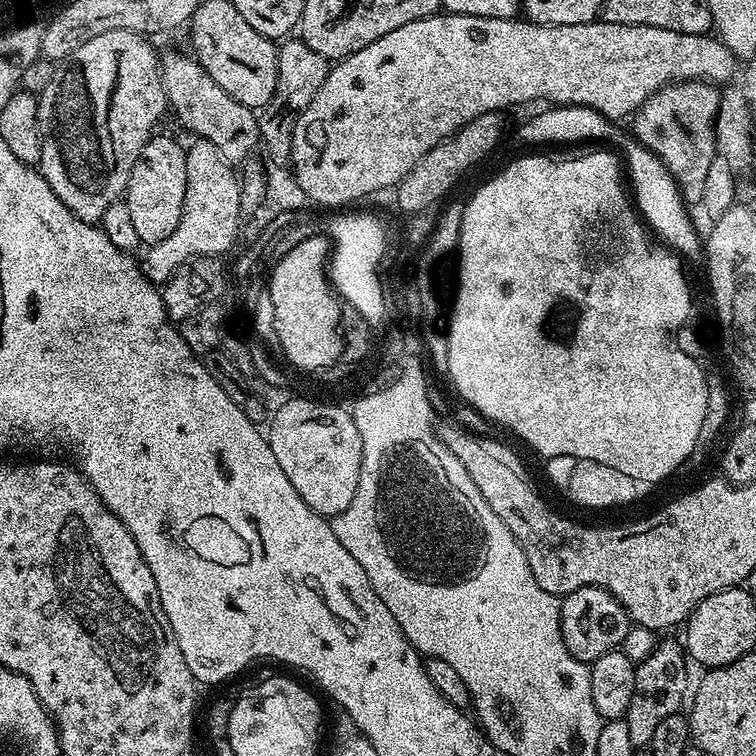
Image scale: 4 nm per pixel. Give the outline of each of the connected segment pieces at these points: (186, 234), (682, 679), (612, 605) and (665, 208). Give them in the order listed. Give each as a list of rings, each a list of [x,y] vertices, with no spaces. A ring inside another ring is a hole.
[[[193,139],[186,148],[186,198],[182,202],[182,218],[178,218],[178,226],[174,226],[174,234],[170,238],[162,238],[162,242],[151,245],[147,249],[148,257],[142,260],[146,275],[153,284],[163,286],[180,267],[197,256],[209,258],[223,257],[223,252],[232,248],[236,238],[236,230],[240,226],[242,209],[240,206],[240,181],[237,169],[229,164],[223,154],[209,140]]]
[[[661,639],[655,650],[636,664],[634,698],[630,698],[624,721],[630,730],[630,742],[638,750],[650,744],[654,730],[661,721],[681,711],[680,703],[683,702],[684,691],[688,688],[688,672],[684,669],[685,649],[677,641],[676,644],[672,640]]]
[[[582,586],[560,601],[560,629],[566,650],[586,665],[592,665],[602,654],[621,647],[630,627],[628,612],[609,592],[598,586]]]
[[[625,136],[618,137],[616,144],[620,148],[624,148],[622,160],[626,165],[626,176],[630,181],[631,191],[634,193],[635,207],[638,208],[641,204],[644,204],[644,209],[639,211],[639,215],[645,225],[667,247],[675,250],[681,257],[696,256],[699,252],[701,255],[702,236],[696,233],[696,228],[692,225],[691,218],[688,217],[689,209],[685,205],[683,196],[680,195],[680,189],[676,187],[674,178],[651,150],[643,148],[641,144],[636,143],[635,139]],[[630,179],[632,179],[632,184]],[[634,191],[636,191],[636,195]]]

